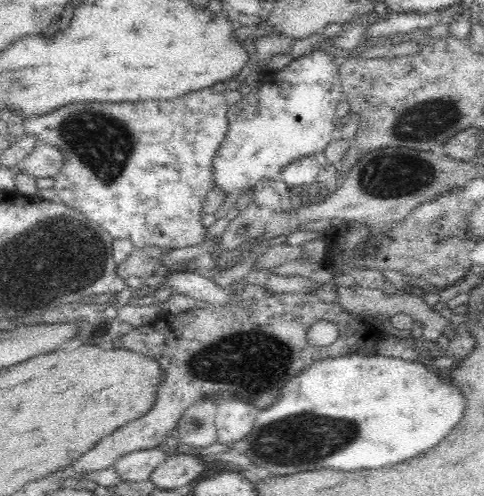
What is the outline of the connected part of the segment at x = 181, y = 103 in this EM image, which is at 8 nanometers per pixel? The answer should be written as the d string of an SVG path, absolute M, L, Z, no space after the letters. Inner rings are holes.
M212 86L201 88L197 91L187 92L173 100L148 100L148 102L134 102L134 104L96 104L96 102L80 102L80 104L68 104L62 108L43 116L22 118L20 123L24 125L27 134L38 139L38 143L50 144L58 149L64 157L64 166L61 172L54 178L53 188L56 199L65 206L81 212L88 220L100 225L108 235L114 239L129 239L134 243L134 249L145 247L160 247L162 249L190 248L206 241L207 229L202 225L202 204L206 194L214 188L214 155L218 146L222 144L226 132L228 132L228 106L222 93L218 93Z

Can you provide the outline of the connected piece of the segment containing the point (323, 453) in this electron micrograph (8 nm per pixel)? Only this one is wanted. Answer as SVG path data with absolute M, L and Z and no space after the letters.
M348 354L314 361L282 388L274 404L259 411L252 430L233 448L248 456L252 469L264 468L276 475L319 468L368 470L404 462L436 446L462 418L464 395L450 384L444 372L430 371L421 360Z

